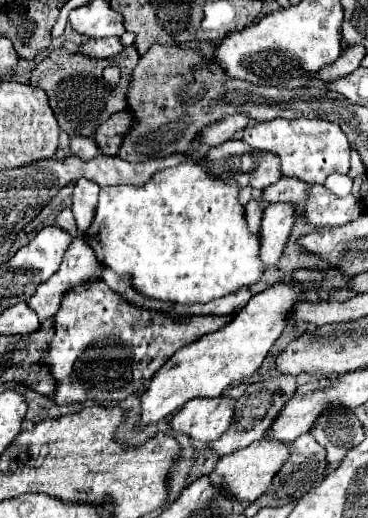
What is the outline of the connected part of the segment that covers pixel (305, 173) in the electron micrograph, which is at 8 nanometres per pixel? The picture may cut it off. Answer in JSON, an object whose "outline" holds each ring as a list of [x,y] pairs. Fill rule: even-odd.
{"outline":[[[273,119],[253,123],[241,133],[241,141],[257,151],[267,151],[279,157],[283,177],[295,177],[309,185],[323,185],[331,173],[345,175],[349,171],[349,141],[337,123],[323,119]]]}

